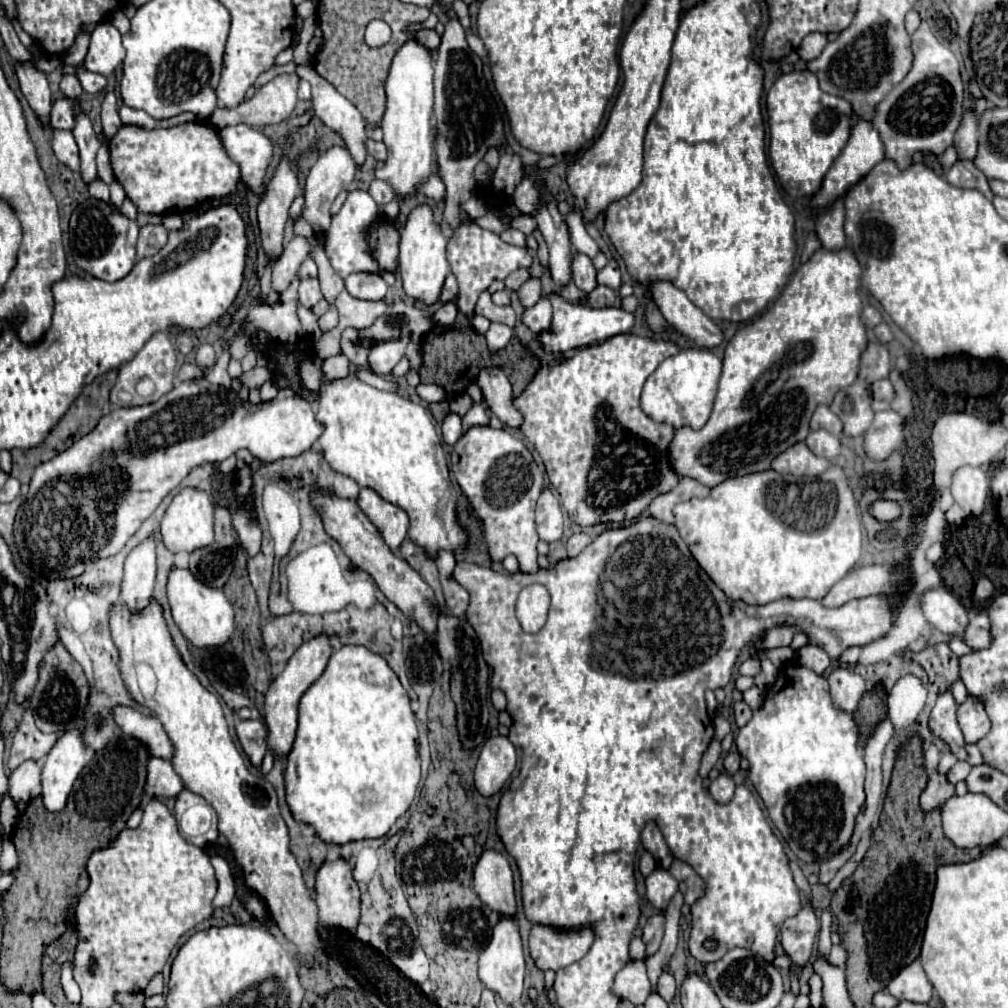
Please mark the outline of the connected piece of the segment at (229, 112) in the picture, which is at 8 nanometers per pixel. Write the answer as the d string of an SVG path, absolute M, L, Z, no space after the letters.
M278 74L268 84L264 84L256 92L256 96L242 102L240 106L236 106L236 108L216 108L214 114L210 116L210 122L218 130L222 130L224 126L236 126L236 124L246 124L246 126L252 126L252 128L260 128L260 126L266 126L266 124L278 124L292 114L292 110L298 102L296 88L298 88L298 76L296 74Z

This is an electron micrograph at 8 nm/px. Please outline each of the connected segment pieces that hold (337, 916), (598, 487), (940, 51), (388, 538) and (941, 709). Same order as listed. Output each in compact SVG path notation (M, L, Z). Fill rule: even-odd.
M346 860L324 862L316 874L316 904L320 910L320 924L330 930L344 930L354 934L360 922L360 892L352 880L352 870Z
M618 334L602 344L576 350L562 366L542 364L522 396L516 398L514 404L524 414L520 430L538 450L552 486L560 492L564 508L578 526L634 520L648 508L656 494L668 492L678 484L678 476L668 458L668 444L674 436L674 428L650 420L640 408L640 394L644 382L658 364L680 350L682 348L670 340Z
M922 22L920 28L912 34L914 64L908 76L876 106L872 124L880 132L886 158L894 160L900 168L910 166L914 152L934 152L942 154L952 146L954 134L962 120L962 102L964 88L960 80L960 66L952 50L942 46L936 36L930 32L928 24Z
M370 488L360 490L358 506L370 518L370 522L380 530L384 542L388 542L388 546L392 546L392 552L396 554L408 534L408 526L410 526L408 514L402 508L382 500Z
M952 692L942 694L936 702L936 706L932 708L930 730L932 730L932 734L940 736L950 746L950 750L958 756L958 760L966 760L972 766L984 764L984 758L982 758L978 746L964 742L964 736L956 722L956 708L958 706L956 706Z

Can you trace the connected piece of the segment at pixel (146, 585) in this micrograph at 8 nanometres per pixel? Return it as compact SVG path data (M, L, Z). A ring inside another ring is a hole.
M152 538L136 546L124 564L124 578L120 588L120 602L132 612L140 612L152 600L156 578L156 544Z

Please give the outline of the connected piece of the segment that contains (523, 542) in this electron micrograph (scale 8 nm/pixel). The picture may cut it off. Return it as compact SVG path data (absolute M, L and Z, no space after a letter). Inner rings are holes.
M490 426L470 428L454 444L450 468L462 494L470 502L470 514L482 522L484 542L492 562L502 562L514 554L522 572L538 572L534 508L544 488L544 476L540 478L540 468L524 442L506 430L494 430Z

